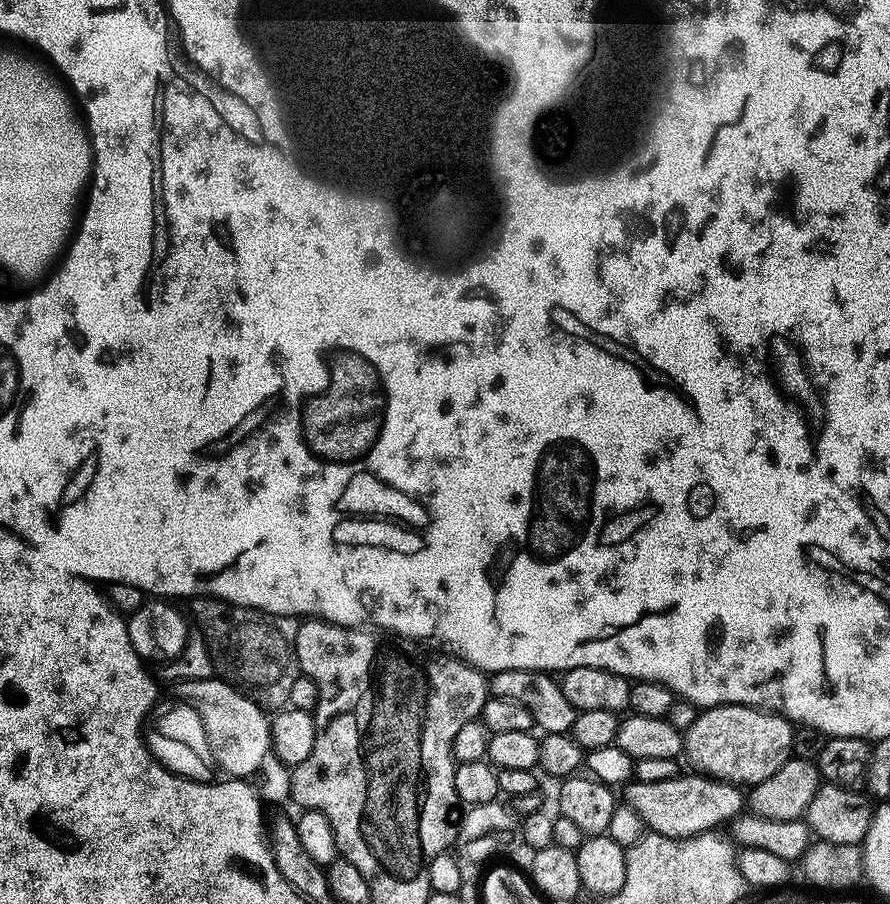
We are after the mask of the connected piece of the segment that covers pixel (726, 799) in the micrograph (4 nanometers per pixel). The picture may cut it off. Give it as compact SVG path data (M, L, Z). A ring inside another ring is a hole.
M679 774L670 780L658 782L637 779L623 789L623 803L630 805L639 814L649 833L669 836L675 840L711 833L719 829L716 828L719 824L726 824L741 815L746 800L737 785L713 780L703 774L691 775Z

